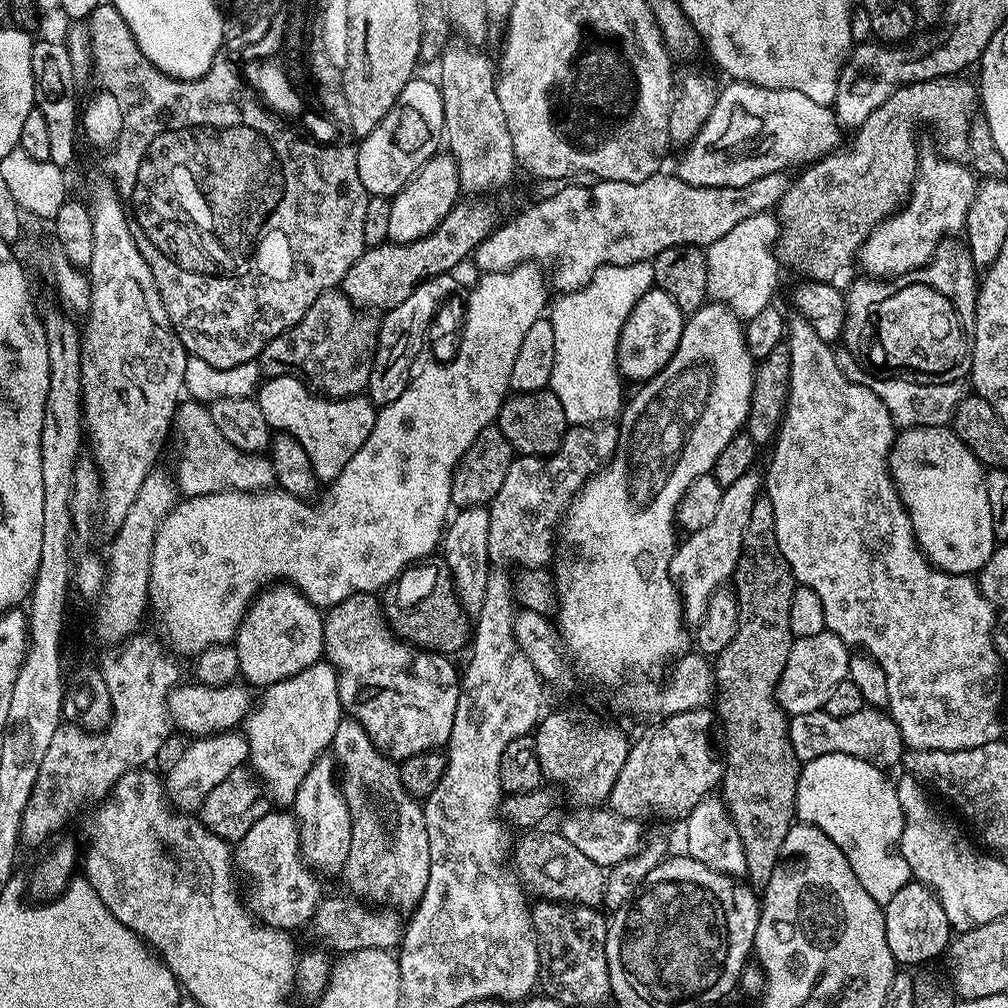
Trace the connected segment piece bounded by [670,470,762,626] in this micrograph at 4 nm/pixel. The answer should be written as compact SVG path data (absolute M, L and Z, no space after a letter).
M751 470L723 487L724 493L718 502L715 517L706 527L697 532L687 533L677 543L676 553L670 564L672 579L680 591L680 601L684 603L684 618L689 625L695 626L706 614L706 606L716 592L736 575L738 558L742 554L742 534L750 523L750 510L762 494L762 476Z

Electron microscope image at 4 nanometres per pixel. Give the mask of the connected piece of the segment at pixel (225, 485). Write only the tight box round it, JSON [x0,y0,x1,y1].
[174,398,276,497]

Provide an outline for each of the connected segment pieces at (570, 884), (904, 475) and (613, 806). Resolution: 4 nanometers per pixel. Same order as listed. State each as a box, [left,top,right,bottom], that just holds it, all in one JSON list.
[[510,831,606,909],[888,426,998,576],[606,707,724,821]]

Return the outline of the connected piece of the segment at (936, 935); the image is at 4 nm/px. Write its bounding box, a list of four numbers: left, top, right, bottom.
[883,882,954,966]

